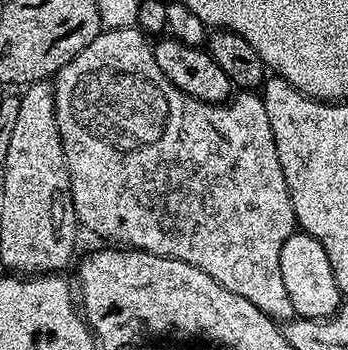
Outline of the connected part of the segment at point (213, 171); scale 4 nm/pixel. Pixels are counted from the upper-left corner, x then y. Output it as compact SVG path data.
M134 26L108 28L99 32L95 40L88 42L88 46L84 46L84 50L80 50L76 58L72 58L72 62L65 64L58 75L53 77L52 87L58 133L70 171L72 202L78 215L78 223L85 231L87 228L98 236L107 236L110 239L107 241L117 242L134 250L188 262L204 270L204 274L208 274L216 282L220 282L220 286L232 290L232 294L248 298L252 306L259 308L271 320L289 322L295 319L294 307L288 298L288 289L284 287L284 278L280 274L280 250L284 250L284 242L288 242L288 238L296 230L296 221L292 198L288 194L288 182L284 182L284 170L280 170L280 154L276 154L276 138L272 138L272 125L268 122L261 95L242 90L231 95L224 104L205 104L176 90L176 86L168 82L164 70L160 70L146 33Z

